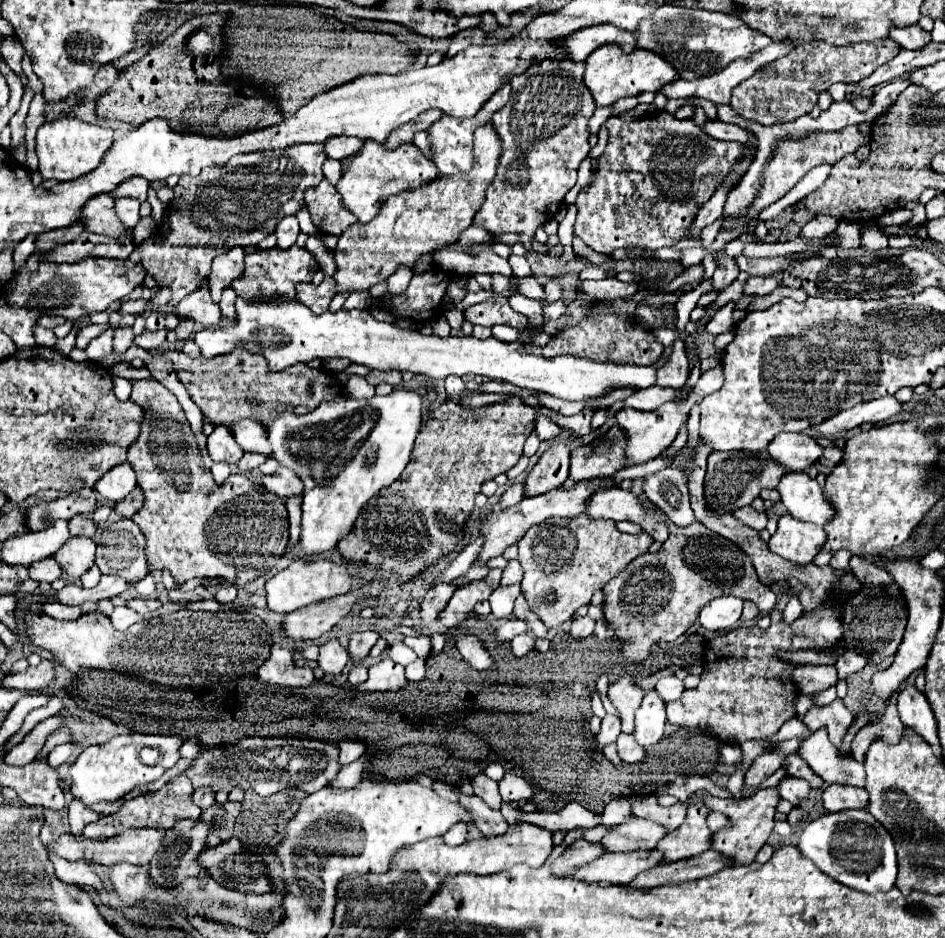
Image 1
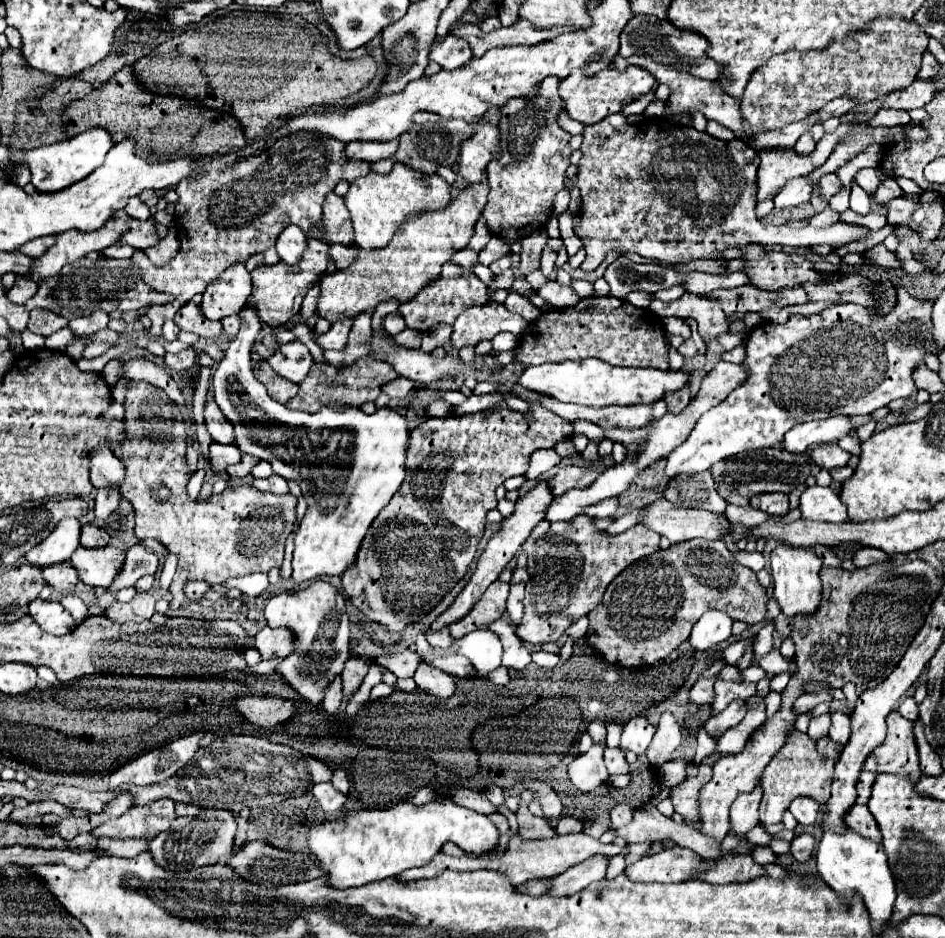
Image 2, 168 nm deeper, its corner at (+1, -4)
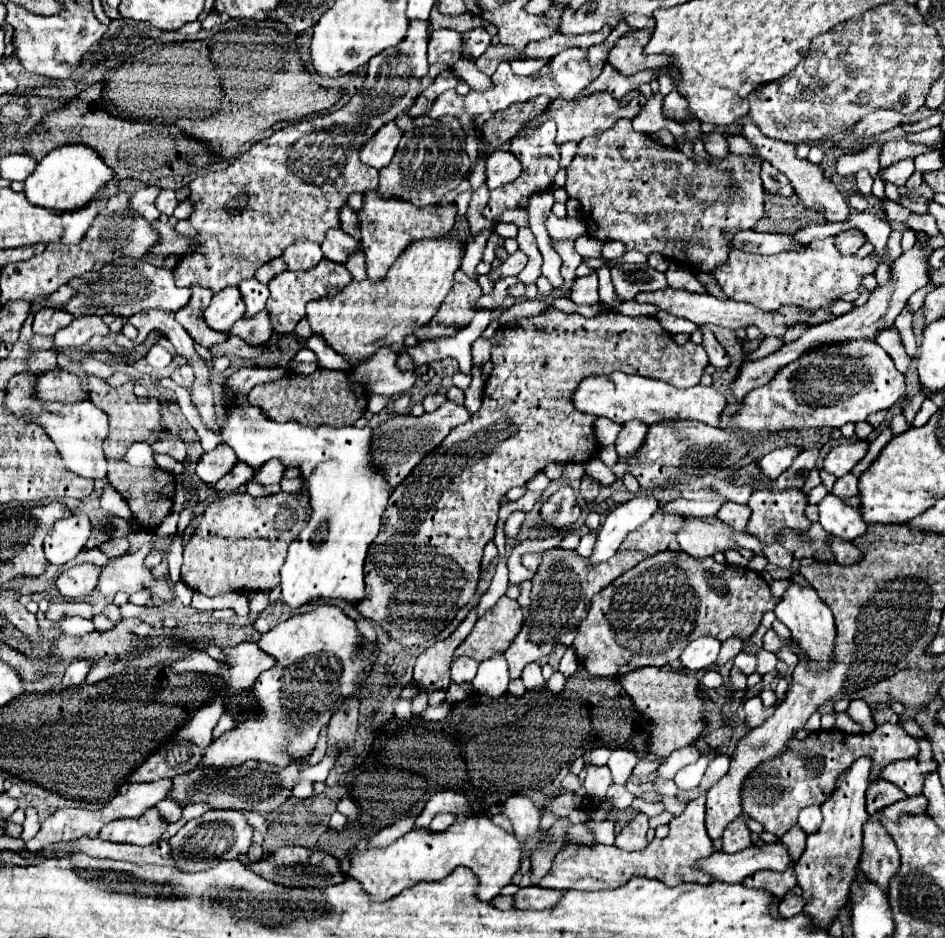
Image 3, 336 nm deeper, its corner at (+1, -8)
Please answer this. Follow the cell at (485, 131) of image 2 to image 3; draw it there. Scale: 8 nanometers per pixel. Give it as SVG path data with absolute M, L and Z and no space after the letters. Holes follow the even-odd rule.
M509 151L487 153L485 161L487 161L487 169L485 169L487 181L485 181L485 185L489 189L497 189L497 187L501 187L505 183L511 183L521 173L521 163Z

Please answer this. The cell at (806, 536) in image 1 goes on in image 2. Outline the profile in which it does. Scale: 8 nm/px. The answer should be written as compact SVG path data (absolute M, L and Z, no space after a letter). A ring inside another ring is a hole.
M777 545L771 553L771 575L773 575L773 597L781 607L781 613L787 617L809 617L817 611L821 603L821 559L815 555L813 547L789 547L789 545Z

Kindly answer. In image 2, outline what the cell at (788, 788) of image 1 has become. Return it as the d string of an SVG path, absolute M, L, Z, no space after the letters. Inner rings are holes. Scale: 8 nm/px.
M797 797L797 799L791 803L789 811L793 813L793 817L795 817L801 825L813 825L815 819L817 819L819 807L821 807L821 805L819 805L817 801L809 799L809 797Z

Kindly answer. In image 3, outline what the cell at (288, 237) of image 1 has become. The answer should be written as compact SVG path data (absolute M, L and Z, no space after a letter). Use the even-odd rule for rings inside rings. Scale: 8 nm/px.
M297 239L283 253L283 261L287 263L287 269L291 271L311 269L321 261L321 257L323 257L321 247L309 239Z

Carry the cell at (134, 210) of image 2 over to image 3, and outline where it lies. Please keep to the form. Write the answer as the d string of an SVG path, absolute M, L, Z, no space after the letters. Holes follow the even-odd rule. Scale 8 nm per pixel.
M145 187L141 191L137 191L131 197L131 209L137 211L141 217L145 217L147 221L159 219L159 211L155 209L155 197L157 197L159 189L157 187Z

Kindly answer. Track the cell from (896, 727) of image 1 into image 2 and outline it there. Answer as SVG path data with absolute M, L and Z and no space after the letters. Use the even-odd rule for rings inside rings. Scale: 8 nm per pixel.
M897 711L889 713L887 719L887 737L885 741L869 755L863 765L865 771L873 773L893 773L905 775L913 781L921 779L917 741L913 735L913 723L901 717Z

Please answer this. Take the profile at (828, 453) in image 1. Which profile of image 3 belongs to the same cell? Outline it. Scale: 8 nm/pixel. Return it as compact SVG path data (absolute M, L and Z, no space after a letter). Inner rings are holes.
M847 473L847 475L843 475L843 477L839 477L837 481L835 481L835 487L833 487L833 493L837 495L837 497L853 497L853 495L857 495L857 477L853 475L853 473Z

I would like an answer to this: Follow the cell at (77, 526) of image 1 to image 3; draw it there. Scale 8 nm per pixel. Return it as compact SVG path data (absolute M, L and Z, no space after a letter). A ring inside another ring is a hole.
M109 539L103 545L99 545L99 551L105 553L107 557L119 557L129 551L129 541L127 539Z

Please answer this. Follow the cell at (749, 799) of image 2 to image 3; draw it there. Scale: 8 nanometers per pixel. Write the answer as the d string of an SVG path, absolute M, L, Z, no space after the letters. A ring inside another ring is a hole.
M741 813L735 821L731 821L723 833L723 851L737 853L745 847L751 847L751 829L747 827L749 815Z

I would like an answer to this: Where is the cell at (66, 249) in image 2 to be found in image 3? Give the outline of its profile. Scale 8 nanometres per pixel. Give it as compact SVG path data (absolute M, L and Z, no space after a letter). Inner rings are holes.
M117 195L109 199L107 209L101 211L101 217L95 219L87 235L77 245L63 245L63 243L49 243L41 255L35 255L21 263L11 263L1 269L1 301L15 301L25 299L29 303L43 301L47 295L57 291L61 285L65 285L71 277L83 275L85 271L91 271L93 265L101 259L115 259L121 255L129 257L143 257L151 245L159 241L157 231L141 219L141 215L135 215L129 207L129 195Z

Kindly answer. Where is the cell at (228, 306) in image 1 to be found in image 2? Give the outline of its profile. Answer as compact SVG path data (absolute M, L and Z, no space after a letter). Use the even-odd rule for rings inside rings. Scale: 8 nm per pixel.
M229 315L229 317L225 317L221 323L223 323L223 331L227 333L229 337L235 337L239 332L239 327L241 327L239 315Z

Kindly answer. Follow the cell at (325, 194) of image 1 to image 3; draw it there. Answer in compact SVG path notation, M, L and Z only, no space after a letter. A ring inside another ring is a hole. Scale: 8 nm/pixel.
M341 207L341 211L339 211L339 219L341 219L341 229L347 233L347 235L351 235L353 239L359 239L361 237L361 233L357 231L357 213L351 209L351 207Z

